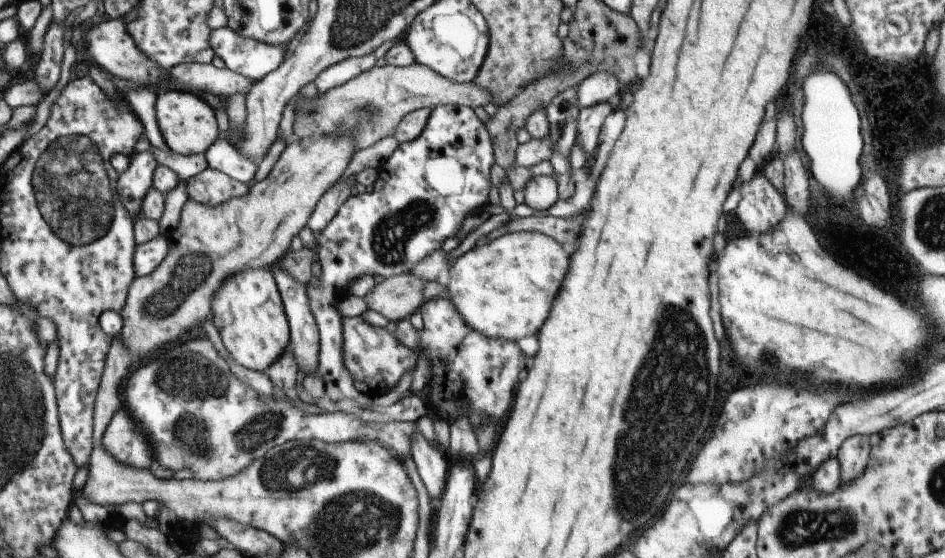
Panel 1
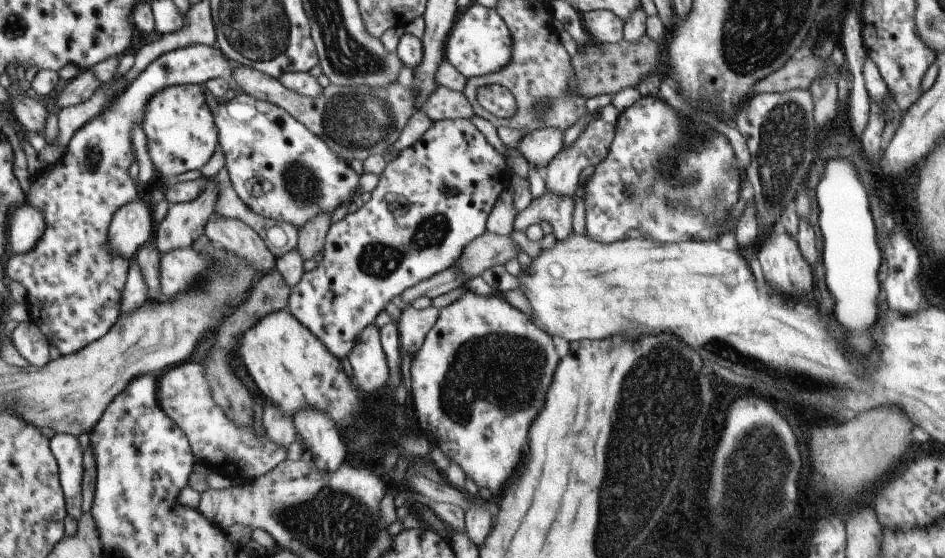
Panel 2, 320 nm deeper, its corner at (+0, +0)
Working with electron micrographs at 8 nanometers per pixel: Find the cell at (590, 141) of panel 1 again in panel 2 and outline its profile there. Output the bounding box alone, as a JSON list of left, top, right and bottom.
[544,118,614,198]

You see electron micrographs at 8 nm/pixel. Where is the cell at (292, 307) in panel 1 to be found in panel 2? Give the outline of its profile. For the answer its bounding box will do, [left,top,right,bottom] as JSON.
[292,409,345,472]

